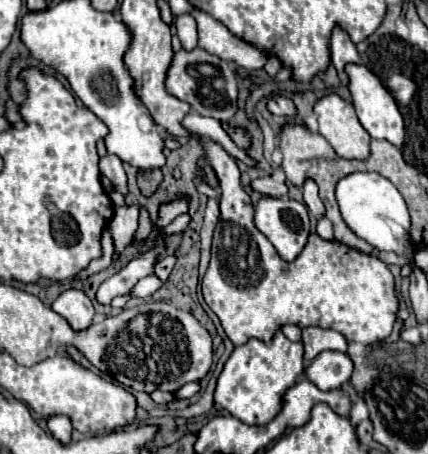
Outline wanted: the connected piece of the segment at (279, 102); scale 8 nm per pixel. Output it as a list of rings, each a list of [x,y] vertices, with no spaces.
[[[272,95],[268,99],[268,111],[274,115],[284,115],[284,117],[296,115],[296,107],[294,107],[292,99],[288,99],[284,95]]]

